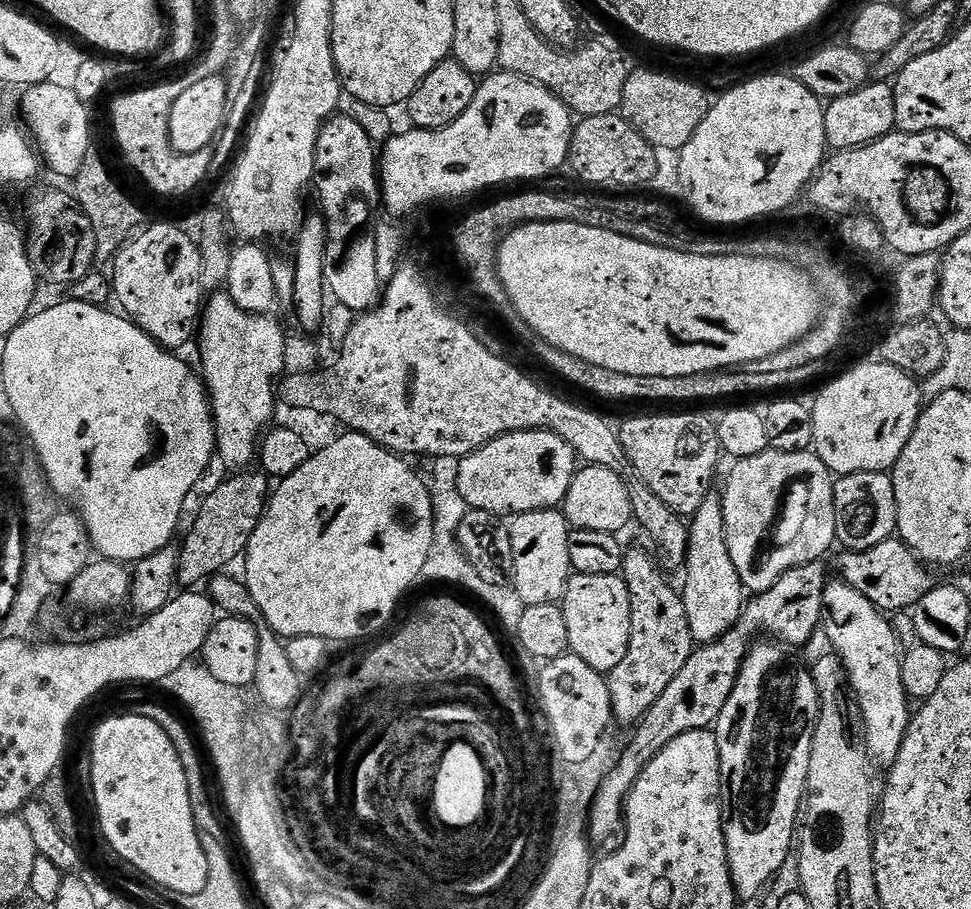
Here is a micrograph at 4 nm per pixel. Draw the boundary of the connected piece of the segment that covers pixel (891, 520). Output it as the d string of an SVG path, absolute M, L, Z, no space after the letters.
M855 472L833 483L836 544L849 552L861 552L893 539L896 532L894 482L888 472Z

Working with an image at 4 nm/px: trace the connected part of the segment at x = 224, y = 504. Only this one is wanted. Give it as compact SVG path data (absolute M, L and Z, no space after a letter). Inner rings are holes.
M240 470L229 480L224 480L204 501L200 504L200 513L184 540L184 545L178 548L178 570L176 571L179 583L184 586L200 586L200 583L211 581L213 577L219 577L232 563L239 561L248 548L250 538L254 530L258 530L258 522L264 517L264 509L270 495L270 480L263 471Z

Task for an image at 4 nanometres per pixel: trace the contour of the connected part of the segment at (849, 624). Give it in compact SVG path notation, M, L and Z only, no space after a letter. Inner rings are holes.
M829 583L824 590L824 597L820 603L822 609L822 636L832 643L831 651L837 661L842 665L843 675L846 677L846 684L852 687L856 695L856 704L860 707L860 716L864 719L864 744L868 747L867 755L872 755L873 765L881 764L884 770L891 768L896 761L898 750L902 744L902 738L908 729L910 719L910 698L904 692L902 678L900 677L901 648L896 644L894 630L891 629L891 622L885 613L873 606L870 598L860 593L858 588L852 588L846 583Z

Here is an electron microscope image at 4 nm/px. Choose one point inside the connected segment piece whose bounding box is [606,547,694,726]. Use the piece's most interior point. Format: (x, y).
(661, 642)

